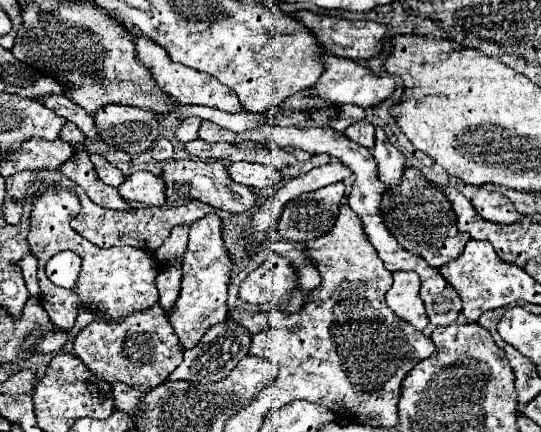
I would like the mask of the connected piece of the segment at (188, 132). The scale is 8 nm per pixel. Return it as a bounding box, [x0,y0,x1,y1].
[177,116,201,142]

